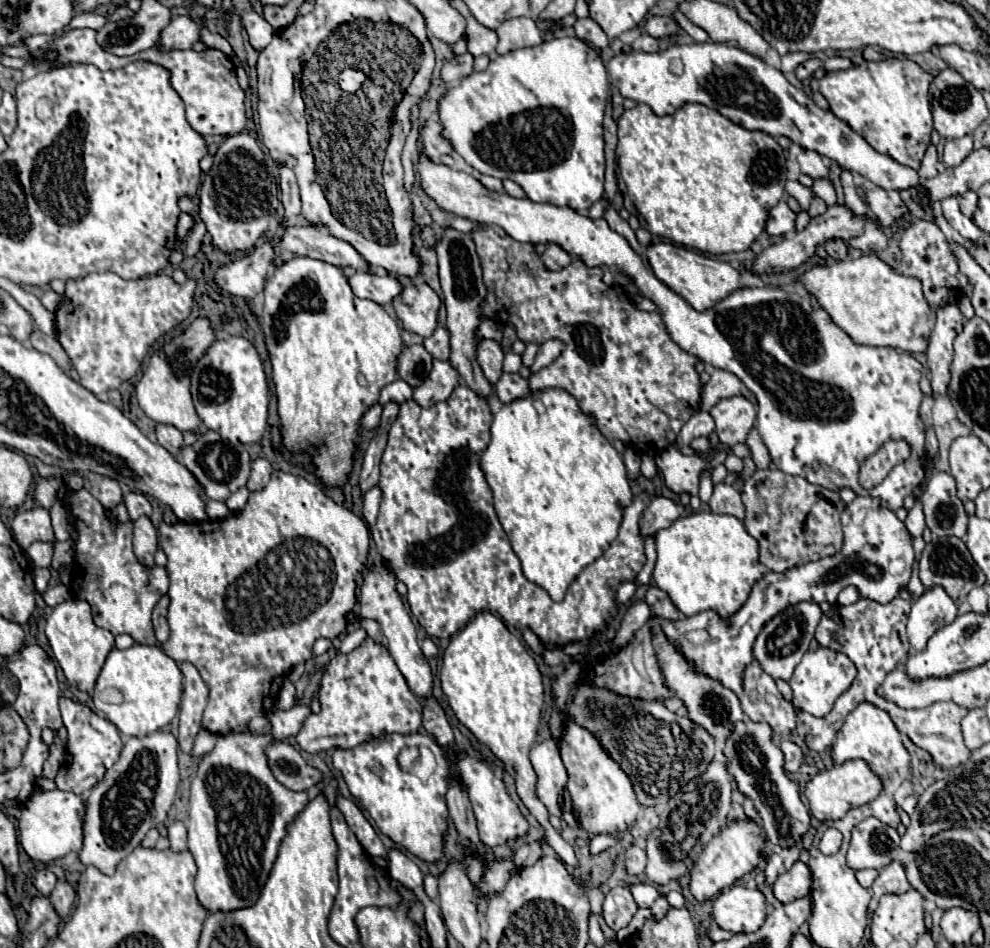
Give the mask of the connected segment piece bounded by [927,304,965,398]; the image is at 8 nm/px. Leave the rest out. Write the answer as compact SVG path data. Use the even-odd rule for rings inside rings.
M947 304L947 306L943 306L943 308L937 312L935 330L933 330L933 334L931 334L929 348L927 348L927 364L929 364L929 370L931 370L933 396L949 398L949 396L945 396L945 392L947 392L947 388L949 388L949 368L951 368L951 362L953 362L953 340L955 340L955 336L961 332L963 324L965 324L965 316L963 316L961 310L957 308L957 304Z

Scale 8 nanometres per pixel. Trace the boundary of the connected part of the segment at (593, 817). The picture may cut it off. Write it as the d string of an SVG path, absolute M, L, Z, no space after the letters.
M567 722L565 734L559 742L563 764L569 772L569 794L573 800L573 810L579 818L579 824L589 834L615 834L625 832L637 820L641 806L635 798L633 786L625 772L607 756L599 740L585 728Z

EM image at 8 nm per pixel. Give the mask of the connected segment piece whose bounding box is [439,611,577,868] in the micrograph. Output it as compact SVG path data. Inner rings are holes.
M479 612L459 634L453 636L451 644L443 652L443 666L439 672L441 688L447 696L451 710L457 720L467 726L477 740L491 748L491 752L503 760L503 764L511 764L517 772L517 794L529 812L539 820L545 828L547 844L559 854L559 858L577 868L577 858L573 848L563 842L559 832L549 824L549 814L545 804L537 798L537 774L529 762L529 750L537 736L537 726L541 720L543 708L543 678L541 672L527 652L525 644L513 636L501 618L491 612Z

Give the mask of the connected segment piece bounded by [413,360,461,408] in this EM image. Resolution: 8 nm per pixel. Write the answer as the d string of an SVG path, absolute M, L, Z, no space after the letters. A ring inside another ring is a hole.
M435 360L431 374L425 378L421 386L415 388L415 402L429 408L437 402L443 402L451 396L453 388L459 384L459 372L447 360Z

